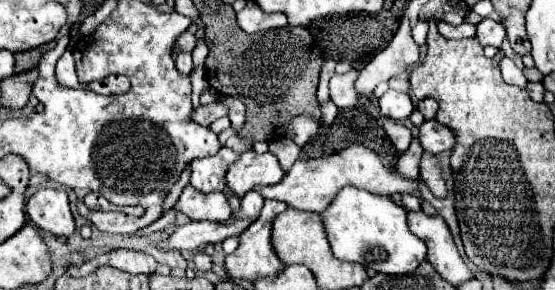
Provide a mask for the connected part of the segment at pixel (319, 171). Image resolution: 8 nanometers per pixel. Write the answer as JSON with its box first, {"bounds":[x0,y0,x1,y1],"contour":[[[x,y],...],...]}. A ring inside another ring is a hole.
{"bounds":[253,145,419,213],"contour":[[[351,145],[335,155],[329,157],[321,157],[321,159],[297,159],[295,165],[291,167],[291,171],[285,173],[285,177],[277,183],[277,185],[259,185],[253,187],[255,191],[259,191],[265,199],[275,199],[275,201],[283,201],[293,209],[301,209],[301,211],[315,211],[321,213],[327,209],[327,203],[337,195],[339,189],[343,189],[345,185],[353,185],[357,189],[365,189],[369,193],[375,195],[393,195],[393,193],[411,193],[411,195],[419,195],[419,191],[415,189],[419,183],[417,181],[407,181],[391,171],[387,171],[381,163],[381,159],[377,157],[375,151],[363,147],[363,145]]]}

